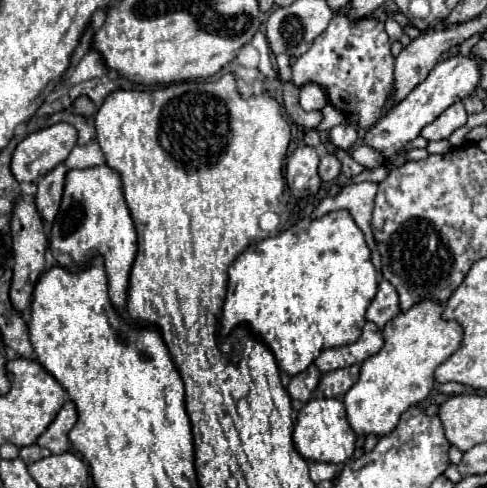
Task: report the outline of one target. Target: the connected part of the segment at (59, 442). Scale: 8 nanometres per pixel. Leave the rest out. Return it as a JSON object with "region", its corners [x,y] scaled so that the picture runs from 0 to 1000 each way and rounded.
{"region":[[[136,824],[131,836],[119,844],[119,852],[111,857],[111,865],[99,873],[99,881],[78,898],[78,914],[99,918],[107,930],[127,930],[144,922],[144,902],[140,902],[140,885],[148,881],[152,865],[156,865],[156,836],[148,824]]]}

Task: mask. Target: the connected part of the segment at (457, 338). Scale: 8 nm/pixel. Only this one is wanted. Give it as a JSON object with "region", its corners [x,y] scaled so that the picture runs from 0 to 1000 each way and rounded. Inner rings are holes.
{"region":[[[879,611],[850,623],[842,635],[821,639],[784,672],[784,717],[743,742],[735,783],[706,811],[710,852],[731,889],[801,889],[821,861],[821,848],[883,807],[895,750],[940,717],[953,689],[949,664],[912,656],[908,635],[912,623]]]}

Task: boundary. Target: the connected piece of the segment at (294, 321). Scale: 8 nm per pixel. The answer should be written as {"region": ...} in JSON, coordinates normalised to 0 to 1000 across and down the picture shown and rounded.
{"region":[[[686,430],[661,447],[620,447],[571,484],[513,500],[480,533],[468,561],[472,574],[452,684],[468,689],[485,668],[513,668],[513,676],[563,721],[575,758],[595,770],[628,758],[661,717],[731,701],[752,664],[752,631],[776,598],[776,566],[764,545],[760,508],[715,430]]]}

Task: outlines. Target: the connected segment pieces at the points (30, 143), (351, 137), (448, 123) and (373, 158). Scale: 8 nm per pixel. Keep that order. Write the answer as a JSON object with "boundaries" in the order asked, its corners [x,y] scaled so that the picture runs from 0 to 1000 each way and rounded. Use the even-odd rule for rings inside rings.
{"boundaries":[[[[136,250],[66,270],[33,299],[21,348],[37,373],[74,373],[74,365],[99,357],[119,332],[131,332],[152,295],[156,266]]],[[[698,254],[698,258],[686,258],[678,266],[678,291],[690,299],[690,303],[702,303],[702,307],[715,307],[723,303],[723,295],[731,291],[731,262],[719,258],[719,254]]],[[[949,209],[928,213],[920,225],[912,225],[887,254],[879,254],[867,266],[867,279],[875,287],[916,287],[932,266],[940,266],[945,258],[957,254],[957,225],[949,217]]],[[[752,297],[727,301],[723,324],[752,344],[770,344],[789,334],[784,316]]]]}

